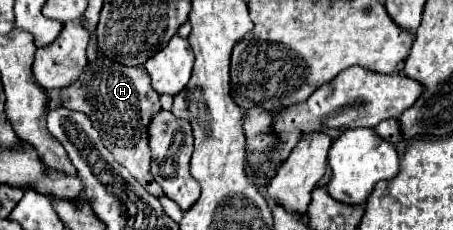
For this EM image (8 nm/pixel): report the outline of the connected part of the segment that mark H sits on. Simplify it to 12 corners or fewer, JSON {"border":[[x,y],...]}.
{"border":[[107,58],[65,88],[103,144],[147,192],[145,128],[161,110],[145,68]]}

